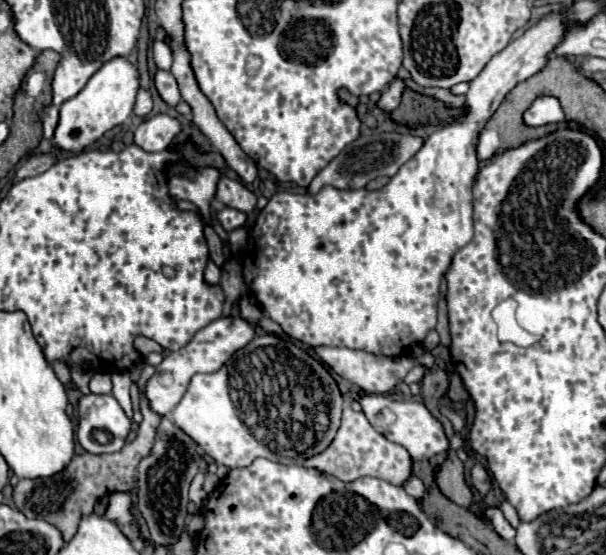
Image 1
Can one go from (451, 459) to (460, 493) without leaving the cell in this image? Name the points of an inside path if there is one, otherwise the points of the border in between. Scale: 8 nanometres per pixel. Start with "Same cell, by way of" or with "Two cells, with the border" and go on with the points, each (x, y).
Same cell, by way of (455, 475)

